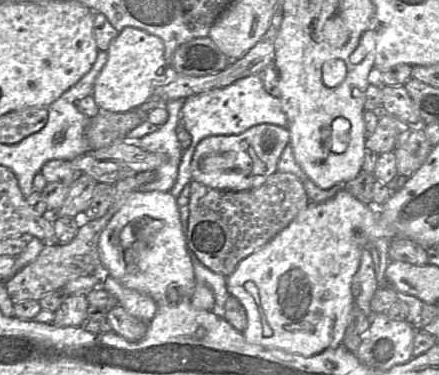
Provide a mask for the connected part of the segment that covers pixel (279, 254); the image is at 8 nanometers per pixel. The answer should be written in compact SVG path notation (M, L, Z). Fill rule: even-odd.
M340 189L325 202L309 202L300 213L268 243L242 259L226 278L228 293L237 298L246 311L247 326L243 338L250 344L276 348L305 357L338 348L354 307L354 276L364 249L378 238L393 240L397 229L383 219L380 208L368 206Z

